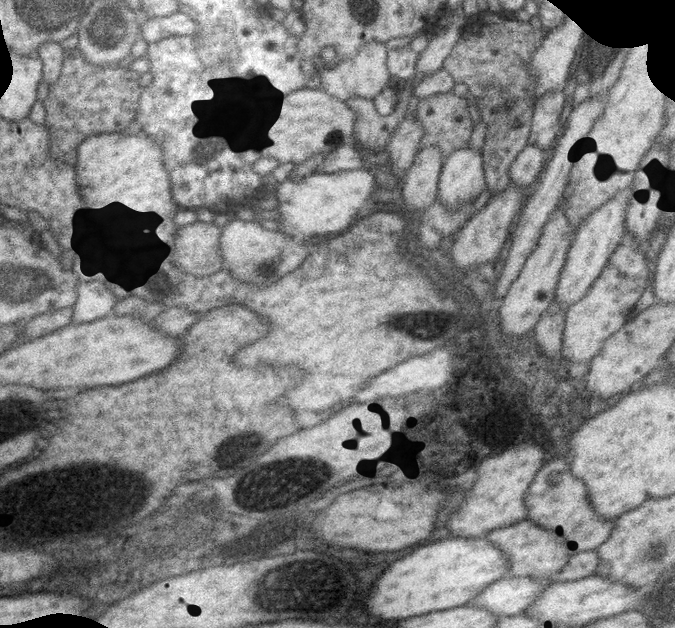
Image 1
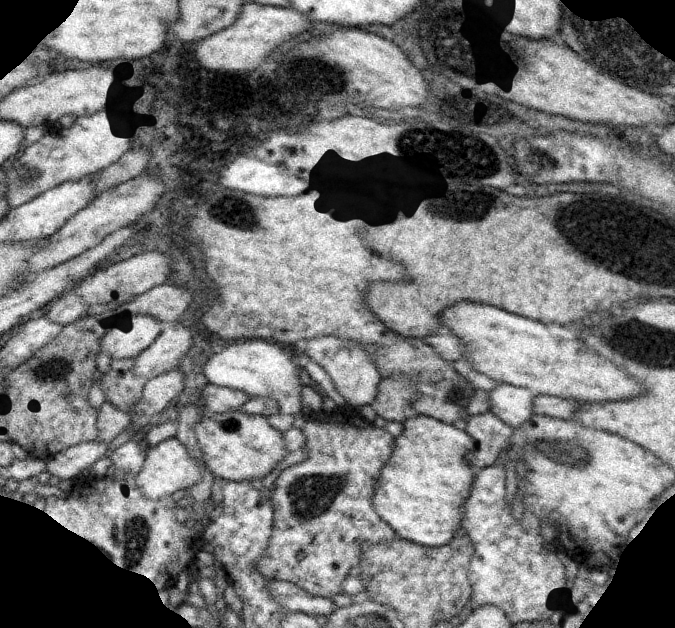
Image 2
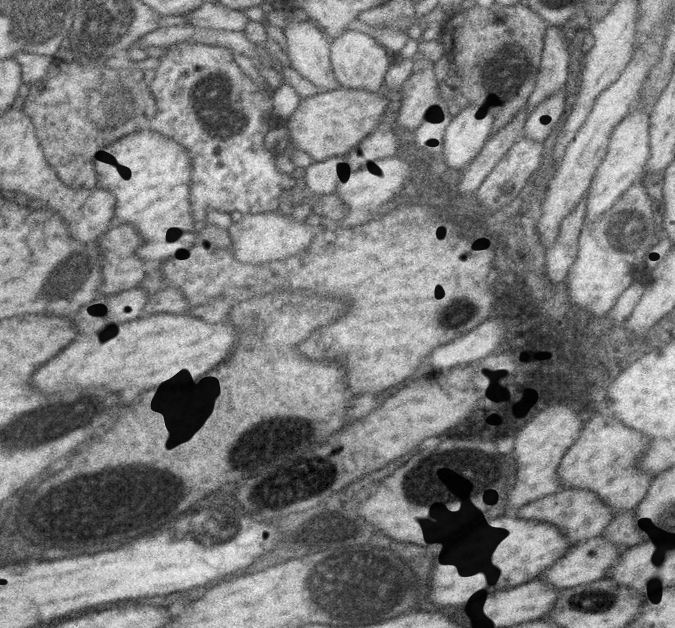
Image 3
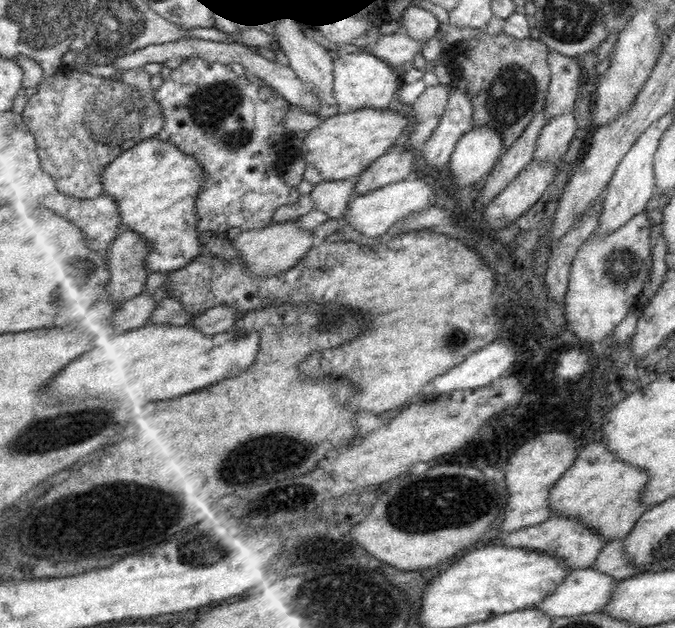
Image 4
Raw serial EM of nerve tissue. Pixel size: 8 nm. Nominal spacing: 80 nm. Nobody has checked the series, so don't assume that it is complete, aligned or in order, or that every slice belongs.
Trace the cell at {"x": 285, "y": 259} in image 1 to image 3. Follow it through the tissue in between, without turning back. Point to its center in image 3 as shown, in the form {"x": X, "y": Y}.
{"x": 264, "y": 238}

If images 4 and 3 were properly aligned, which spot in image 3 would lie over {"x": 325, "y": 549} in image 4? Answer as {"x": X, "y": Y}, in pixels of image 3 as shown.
{"x": 343, "y": 526}

